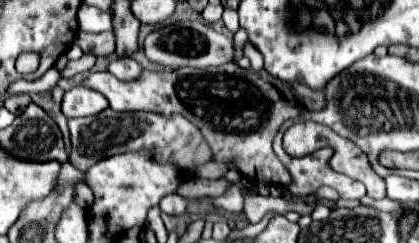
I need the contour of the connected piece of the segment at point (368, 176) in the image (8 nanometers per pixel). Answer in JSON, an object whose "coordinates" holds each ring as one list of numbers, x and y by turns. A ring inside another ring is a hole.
{"coordinates":[[334,132,336,136,336,150,330,160,330,166,336,170,336,172,344,172,346,176,354,178,354,180,360,180,366,190,368,190,368,196,372,198,384,198,386,196,386,184,384,184,384,178,380,178,370,162,368,162,368,156,356,146,352,141,340,137]]}

